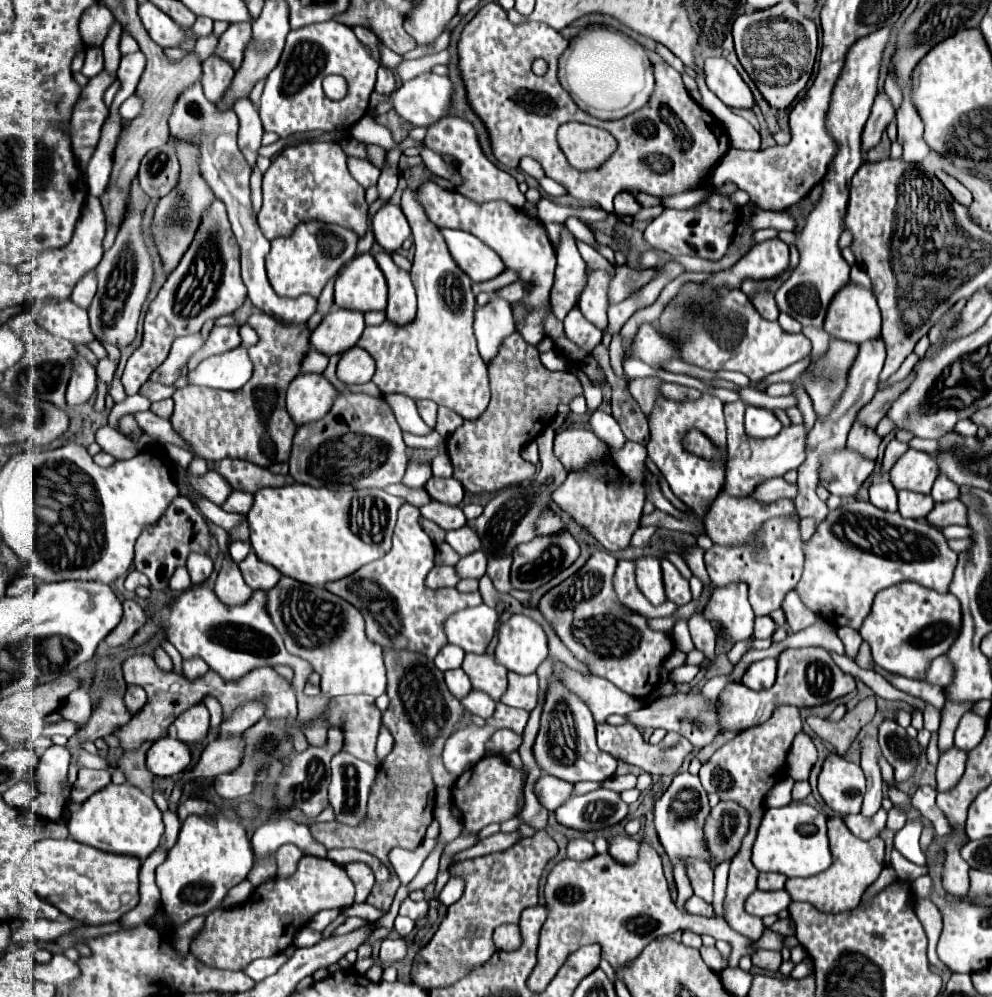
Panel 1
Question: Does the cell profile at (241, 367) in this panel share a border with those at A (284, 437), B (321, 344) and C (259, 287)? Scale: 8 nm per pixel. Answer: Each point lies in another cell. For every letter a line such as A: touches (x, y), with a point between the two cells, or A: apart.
A: touches (227, 389)
B: apart
C: apart

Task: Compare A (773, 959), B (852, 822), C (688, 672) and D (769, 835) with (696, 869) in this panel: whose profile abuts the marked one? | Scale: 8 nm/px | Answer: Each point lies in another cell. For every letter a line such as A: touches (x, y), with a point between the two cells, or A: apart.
A: apart
B: apart
C: apart
D: apart

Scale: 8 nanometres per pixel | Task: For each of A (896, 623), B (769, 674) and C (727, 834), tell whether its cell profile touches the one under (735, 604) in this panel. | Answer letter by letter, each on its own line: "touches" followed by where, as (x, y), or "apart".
A: apart
B: apart
C: apart

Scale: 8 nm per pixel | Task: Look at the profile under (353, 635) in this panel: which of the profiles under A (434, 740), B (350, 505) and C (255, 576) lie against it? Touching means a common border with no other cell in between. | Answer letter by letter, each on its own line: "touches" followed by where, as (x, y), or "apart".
A: touches (385, 670)
B: touches (302, 581)
C: touches (275, 584)

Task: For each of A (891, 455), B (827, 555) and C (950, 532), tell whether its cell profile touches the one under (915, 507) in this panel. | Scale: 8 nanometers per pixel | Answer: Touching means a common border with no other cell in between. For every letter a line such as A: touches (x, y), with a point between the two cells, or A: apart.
A: apart
B: touches (908, 517)
C: apart

